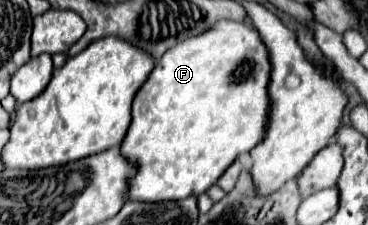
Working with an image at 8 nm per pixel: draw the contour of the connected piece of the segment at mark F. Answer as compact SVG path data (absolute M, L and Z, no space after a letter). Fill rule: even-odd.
M218 20L212 28L208 28L202 34L196 34L192 38L182 40L178 46L170 48L160 62L156 64L154 72L148 76L146 84L138 90L134 104L132 104L132 124L122 140L122 154L132 162L138 164L138 174L128 182L128 198L138 200L138 202L164 202L164 200L182 200L186 196L200 196L204 194L216 180L226 172L226 168L242 154L250 152L258 142L262 142L266 128L268 128L268 116L270 116L270 96L268 96L268 82L270 82L270 54L266 44L262 42L258 30L250 24L244 22L234 22L234 20Z

